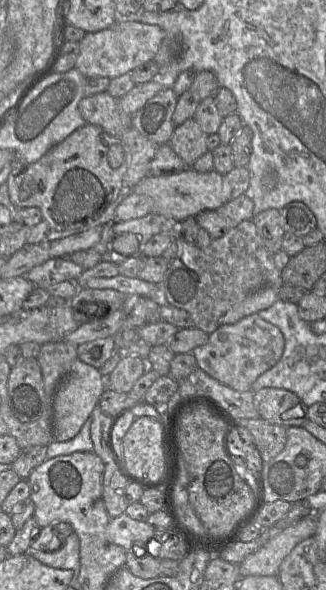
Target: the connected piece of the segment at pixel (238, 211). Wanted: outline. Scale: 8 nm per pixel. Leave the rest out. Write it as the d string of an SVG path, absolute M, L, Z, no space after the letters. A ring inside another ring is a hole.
M245 194L229 200L215 210L203 211L194 218L212 240L223 237L244 220L252 220L254 202Z

